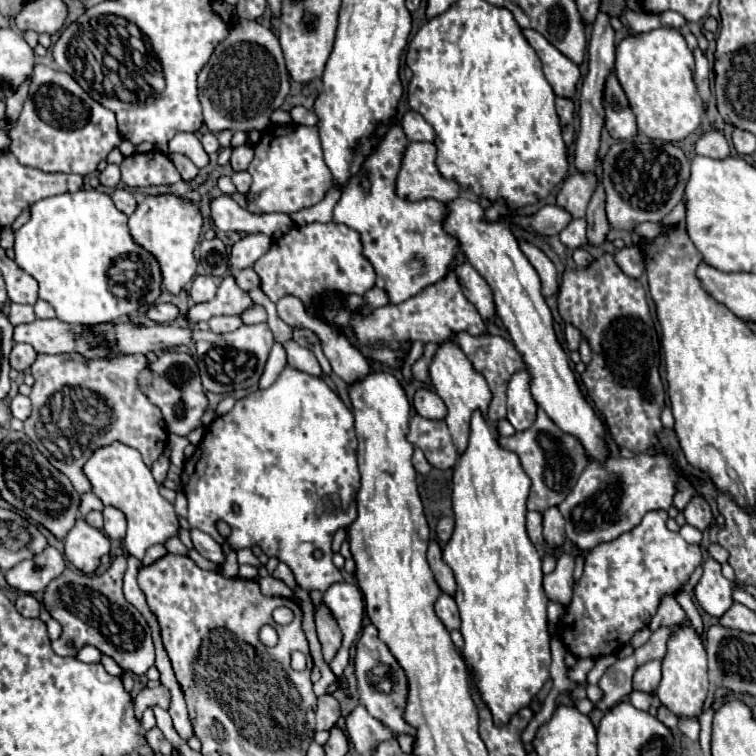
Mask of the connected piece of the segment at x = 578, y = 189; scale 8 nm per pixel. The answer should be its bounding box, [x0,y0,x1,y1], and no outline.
[556,172,596,218]

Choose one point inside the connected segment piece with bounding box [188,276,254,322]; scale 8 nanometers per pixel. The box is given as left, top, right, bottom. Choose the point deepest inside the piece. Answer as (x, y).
(230, 299)

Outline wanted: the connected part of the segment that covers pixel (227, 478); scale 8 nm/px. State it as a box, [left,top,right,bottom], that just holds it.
[182,366,360,592]

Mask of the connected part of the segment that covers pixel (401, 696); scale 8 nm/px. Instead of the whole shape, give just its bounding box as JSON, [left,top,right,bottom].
[354,624,414,736]

